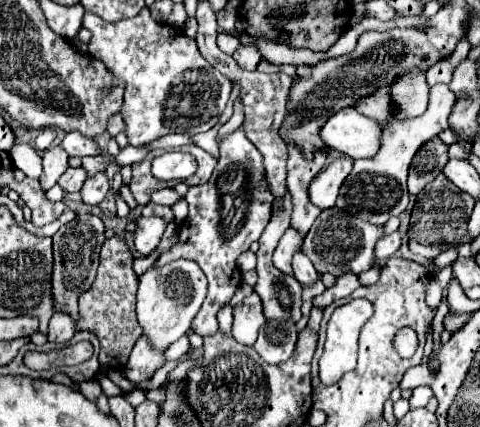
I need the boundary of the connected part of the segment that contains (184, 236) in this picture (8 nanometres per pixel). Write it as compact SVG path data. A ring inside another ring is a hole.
M243 125L219 141L219 161L211 179L203 185L189 187L185 199L189 203L189 215L187 221L179 225L179 243L161 253L155 267L163 267L179 257L199 263L207 275L209 293L191 329L199 335L215 335L219 329L217 313L231 301L241 283L241 271L235 265L237 257L245 253L253 241L259 241L271 217L271 191L267 191L267 179L263 179L263 157L257 147L247 141Z

